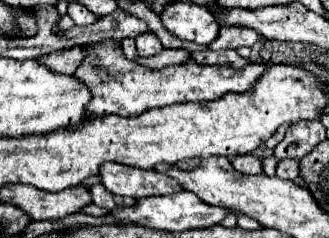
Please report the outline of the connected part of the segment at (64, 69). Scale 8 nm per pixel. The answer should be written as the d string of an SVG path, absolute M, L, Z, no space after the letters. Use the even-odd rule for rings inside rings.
M72 46L68 50L56 50L46 56L40 56L40 62L46 64L52 72L66 76L72 76L82 60L84 60L84 52L80 46Z

